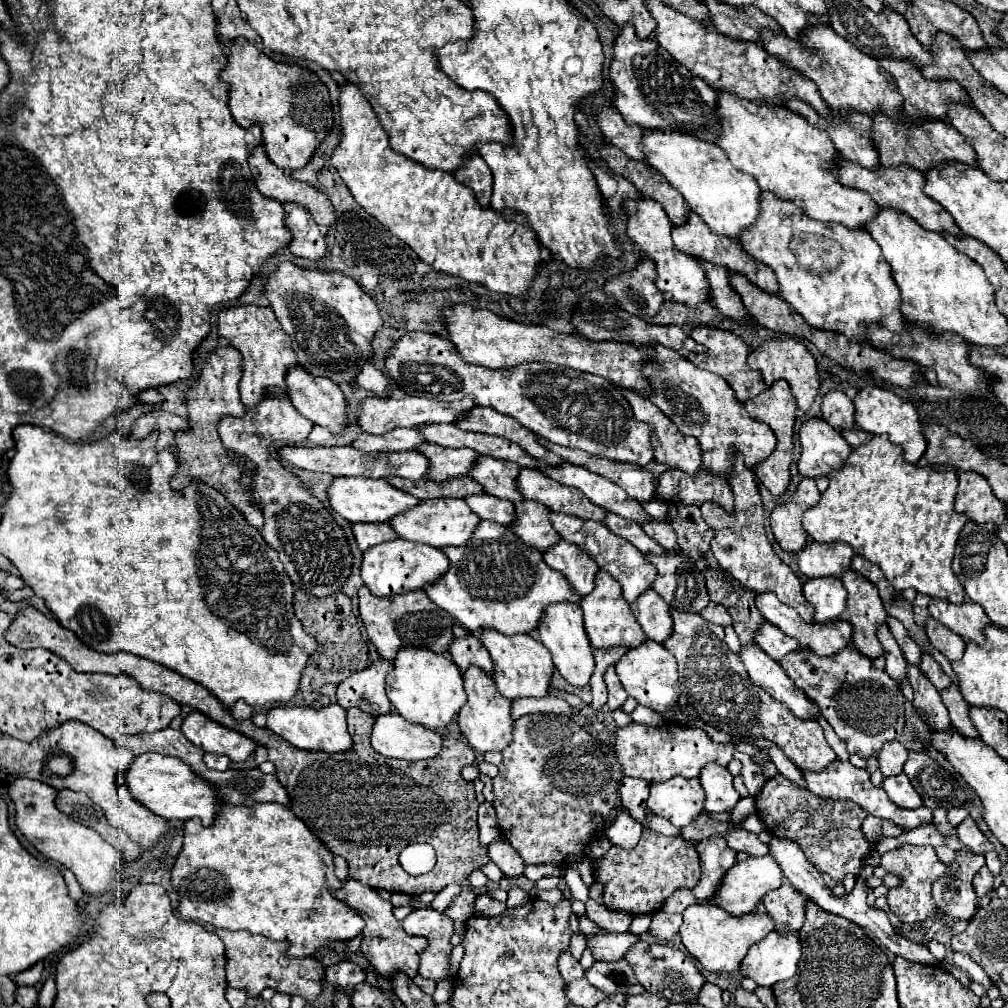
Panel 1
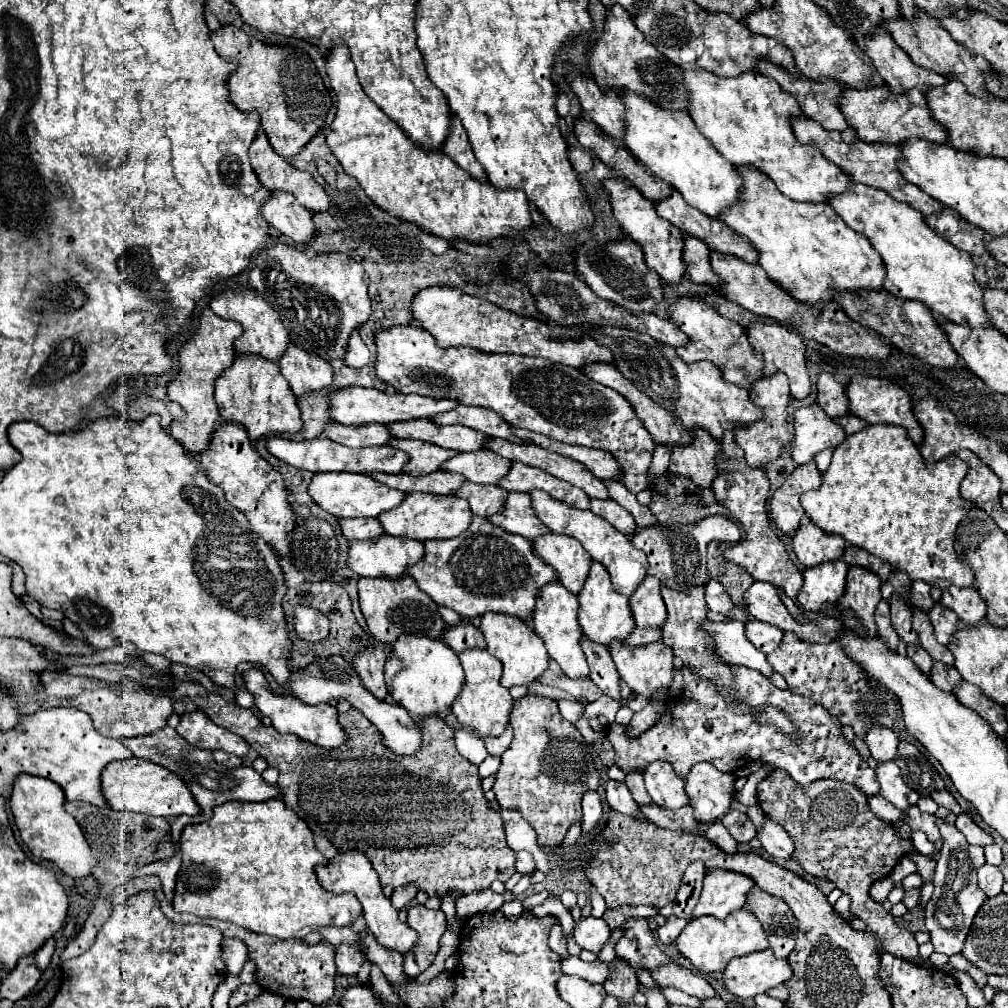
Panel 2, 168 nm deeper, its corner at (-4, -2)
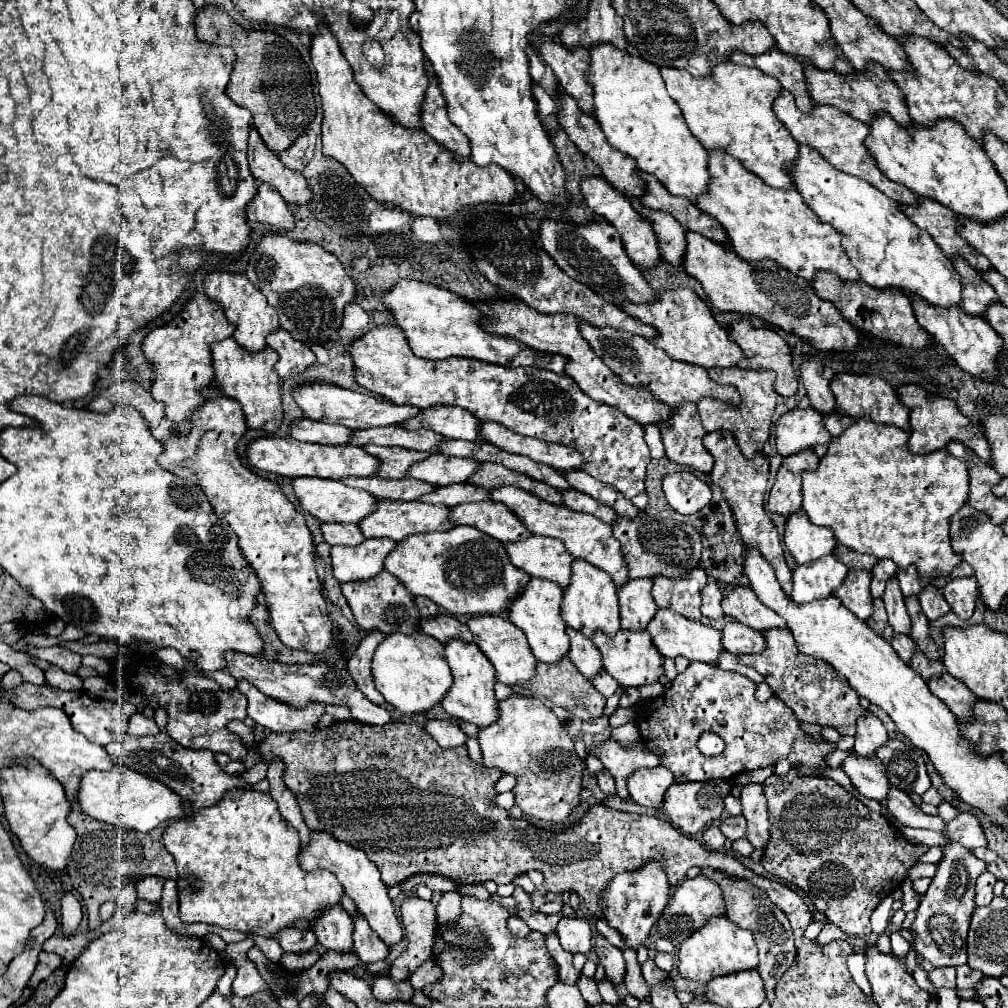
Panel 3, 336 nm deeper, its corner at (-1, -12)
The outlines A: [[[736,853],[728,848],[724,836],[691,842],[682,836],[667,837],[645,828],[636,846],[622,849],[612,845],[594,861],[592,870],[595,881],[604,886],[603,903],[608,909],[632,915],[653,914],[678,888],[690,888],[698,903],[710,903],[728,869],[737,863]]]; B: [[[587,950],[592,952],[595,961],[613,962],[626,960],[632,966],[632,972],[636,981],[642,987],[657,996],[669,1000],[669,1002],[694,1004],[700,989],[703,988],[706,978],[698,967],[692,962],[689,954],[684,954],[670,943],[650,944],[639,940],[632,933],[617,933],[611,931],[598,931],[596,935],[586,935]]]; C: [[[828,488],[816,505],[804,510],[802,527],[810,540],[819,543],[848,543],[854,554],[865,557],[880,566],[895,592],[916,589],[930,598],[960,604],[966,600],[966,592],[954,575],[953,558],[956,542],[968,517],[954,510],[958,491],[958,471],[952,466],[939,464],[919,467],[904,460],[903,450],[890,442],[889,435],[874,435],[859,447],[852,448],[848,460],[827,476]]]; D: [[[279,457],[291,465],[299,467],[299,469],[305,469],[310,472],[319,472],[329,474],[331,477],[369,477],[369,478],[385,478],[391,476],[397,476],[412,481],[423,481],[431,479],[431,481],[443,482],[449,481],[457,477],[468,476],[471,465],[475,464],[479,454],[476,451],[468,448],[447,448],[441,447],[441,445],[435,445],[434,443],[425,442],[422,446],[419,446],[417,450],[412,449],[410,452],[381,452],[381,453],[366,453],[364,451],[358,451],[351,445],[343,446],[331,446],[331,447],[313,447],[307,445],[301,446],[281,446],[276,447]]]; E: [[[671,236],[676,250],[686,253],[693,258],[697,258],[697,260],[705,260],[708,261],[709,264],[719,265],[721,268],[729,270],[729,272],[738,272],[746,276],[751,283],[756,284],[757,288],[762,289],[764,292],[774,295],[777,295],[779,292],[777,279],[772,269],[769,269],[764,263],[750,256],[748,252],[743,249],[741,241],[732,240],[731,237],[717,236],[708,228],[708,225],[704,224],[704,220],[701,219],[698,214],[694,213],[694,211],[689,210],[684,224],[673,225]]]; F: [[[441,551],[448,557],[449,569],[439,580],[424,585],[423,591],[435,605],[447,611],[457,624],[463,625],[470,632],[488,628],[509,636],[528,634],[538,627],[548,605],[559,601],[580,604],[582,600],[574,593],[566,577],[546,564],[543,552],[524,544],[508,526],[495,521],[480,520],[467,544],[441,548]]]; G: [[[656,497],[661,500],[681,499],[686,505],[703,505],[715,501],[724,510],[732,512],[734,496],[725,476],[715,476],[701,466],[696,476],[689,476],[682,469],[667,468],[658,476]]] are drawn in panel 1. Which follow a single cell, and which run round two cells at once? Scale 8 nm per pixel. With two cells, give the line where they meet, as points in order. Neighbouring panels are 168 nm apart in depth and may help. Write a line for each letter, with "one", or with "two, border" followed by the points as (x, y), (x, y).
A: two, border (695, 842), (694, 847), (700, 862), (700, 878), (692, 887), (693, 889)
B: two, border (638, 940), (624, 954), (624, 959)
C: one
D: two, border (417, 450), (427, 458), (427, 477)
E: one
F: one
G: one

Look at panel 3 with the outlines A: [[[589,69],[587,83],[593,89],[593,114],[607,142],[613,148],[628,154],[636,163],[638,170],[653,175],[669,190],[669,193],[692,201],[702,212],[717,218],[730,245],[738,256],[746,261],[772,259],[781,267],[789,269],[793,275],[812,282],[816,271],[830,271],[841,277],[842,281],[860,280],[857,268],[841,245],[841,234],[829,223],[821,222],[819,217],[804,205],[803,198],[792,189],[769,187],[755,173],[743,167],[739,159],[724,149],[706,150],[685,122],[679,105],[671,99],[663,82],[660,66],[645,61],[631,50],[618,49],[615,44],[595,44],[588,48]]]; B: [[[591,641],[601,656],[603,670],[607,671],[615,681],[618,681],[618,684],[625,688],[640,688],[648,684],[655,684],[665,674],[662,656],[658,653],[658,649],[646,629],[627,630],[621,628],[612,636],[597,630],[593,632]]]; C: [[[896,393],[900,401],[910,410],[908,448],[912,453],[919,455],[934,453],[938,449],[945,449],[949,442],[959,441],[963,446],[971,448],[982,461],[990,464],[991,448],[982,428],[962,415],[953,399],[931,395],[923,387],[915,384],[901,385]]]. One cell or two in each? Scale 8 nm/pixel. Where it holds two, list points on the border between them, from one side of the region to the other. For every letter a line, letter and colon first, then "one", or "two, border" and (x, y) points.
A: two, border (708, 150), (706, 159), (708, 180), (705, 190), (696, 198), (696, 203)
B: one
C: one

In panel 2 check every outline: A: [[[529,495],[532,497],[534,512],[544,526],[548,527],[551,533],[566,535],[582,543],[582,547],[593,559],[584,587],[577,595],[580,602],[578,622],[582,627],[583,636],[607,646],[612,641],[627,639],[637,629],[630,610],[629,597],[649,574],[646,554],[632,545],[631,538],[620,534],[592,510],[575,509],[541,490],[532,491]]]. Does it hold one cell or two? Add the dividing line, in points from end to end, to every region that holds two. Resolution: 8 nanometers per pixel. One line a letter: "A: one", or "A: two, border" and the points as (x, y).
A: two, border (593, 561), (596, 560), (603, 566), (610, 577), (611, 585), (628, 598)

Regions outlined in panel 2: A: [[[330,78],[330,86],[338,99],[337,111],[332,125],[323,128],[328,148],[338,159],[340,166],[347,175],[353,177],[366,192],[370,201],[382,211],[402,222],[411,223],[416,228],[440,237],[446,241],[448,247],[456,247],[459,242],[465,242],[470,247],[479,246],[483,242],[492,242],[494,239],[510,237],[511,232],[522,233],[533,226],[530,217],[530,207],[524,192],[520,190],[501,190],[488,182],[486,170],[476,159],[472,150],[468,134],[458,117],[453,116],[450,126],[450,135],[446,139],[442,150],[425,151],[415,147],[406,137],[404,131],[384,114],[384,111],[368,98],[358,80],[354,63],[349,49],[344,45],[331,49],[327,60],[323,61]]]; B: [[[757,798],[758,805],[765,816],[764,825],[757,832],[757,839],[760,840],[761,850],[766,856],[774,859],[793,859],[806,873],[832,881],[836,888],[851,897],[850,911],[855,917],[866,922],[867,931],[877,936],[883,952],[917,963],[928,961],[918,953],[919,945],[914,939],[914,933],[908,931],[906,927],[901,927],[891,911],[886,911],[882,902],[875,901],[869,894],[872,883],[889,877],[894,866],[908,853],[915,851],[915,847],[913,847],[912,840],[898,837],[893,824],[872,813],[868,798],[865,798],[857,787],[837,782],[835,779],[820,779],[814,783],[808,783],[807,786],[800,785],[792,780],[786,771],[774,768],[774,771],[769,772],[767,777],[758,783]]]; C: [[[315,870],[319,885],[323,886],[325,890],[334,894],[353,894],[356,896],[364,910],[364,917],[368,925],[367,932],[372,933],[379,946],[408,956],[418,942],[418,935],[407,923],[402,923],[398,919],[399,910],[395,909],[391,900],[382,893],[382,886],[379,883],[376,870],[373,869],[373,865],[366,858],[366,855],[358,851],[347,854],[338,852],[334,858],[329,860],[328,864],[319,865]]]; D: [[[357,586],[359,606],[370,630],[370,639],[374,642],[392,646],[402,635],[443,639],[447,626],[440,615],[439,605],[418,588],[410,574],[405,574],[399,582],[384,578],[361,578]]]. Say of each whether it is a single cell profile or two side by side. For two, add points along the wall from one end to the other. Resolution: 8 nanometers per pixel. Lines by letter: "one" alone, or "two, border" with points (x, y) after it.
A: two, border (442, 150), (473, 178), (487, 182)
B: two, border (765, 816), (777, 822), (793, 841), (792, 858)
C: one
D: one

